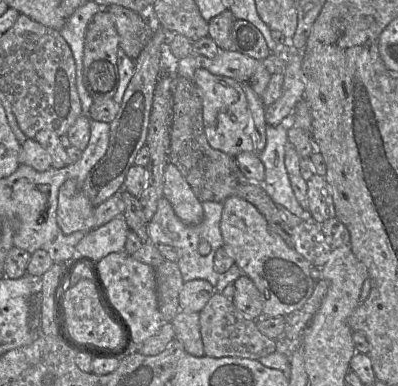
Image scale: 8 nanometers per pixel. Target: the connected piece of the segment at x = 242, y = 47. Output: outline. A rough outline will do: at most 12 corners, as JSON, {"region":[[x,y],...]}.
{"region":[[235,20],[232,50],[262,61],[271,55],[262,33]]}

